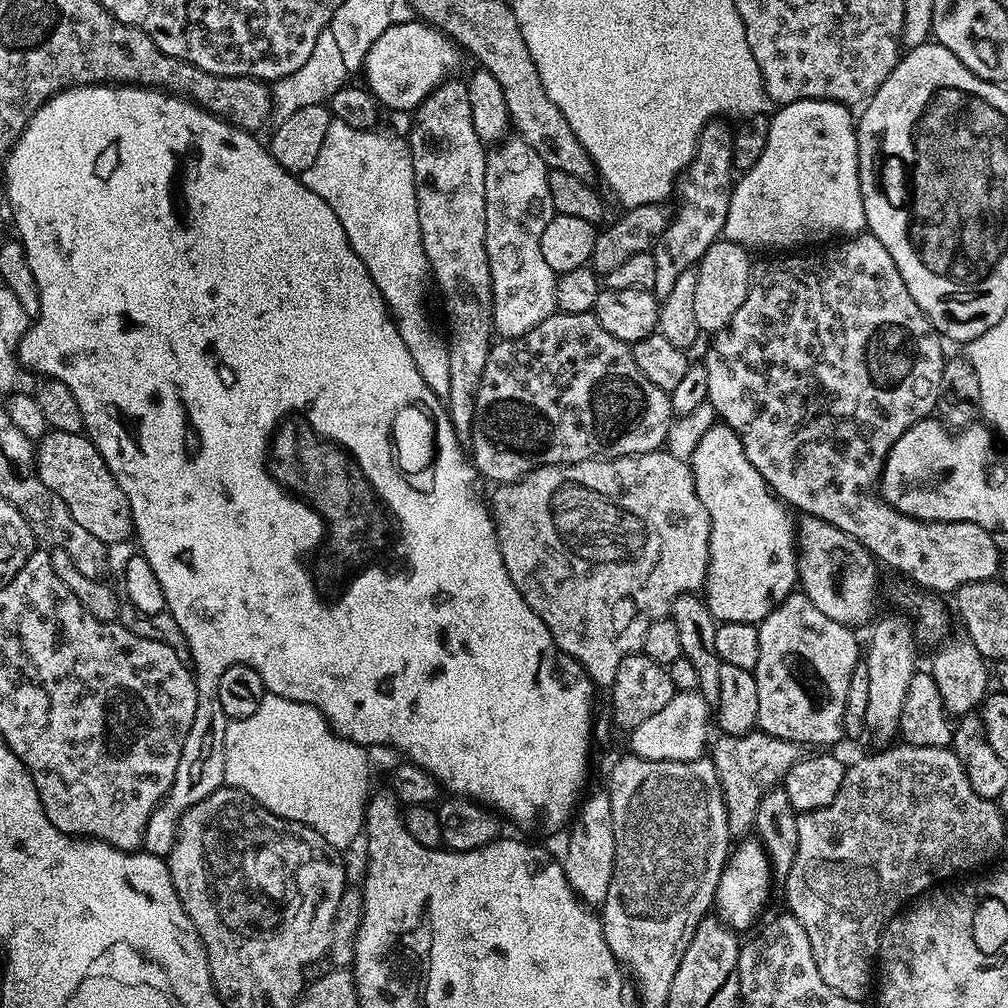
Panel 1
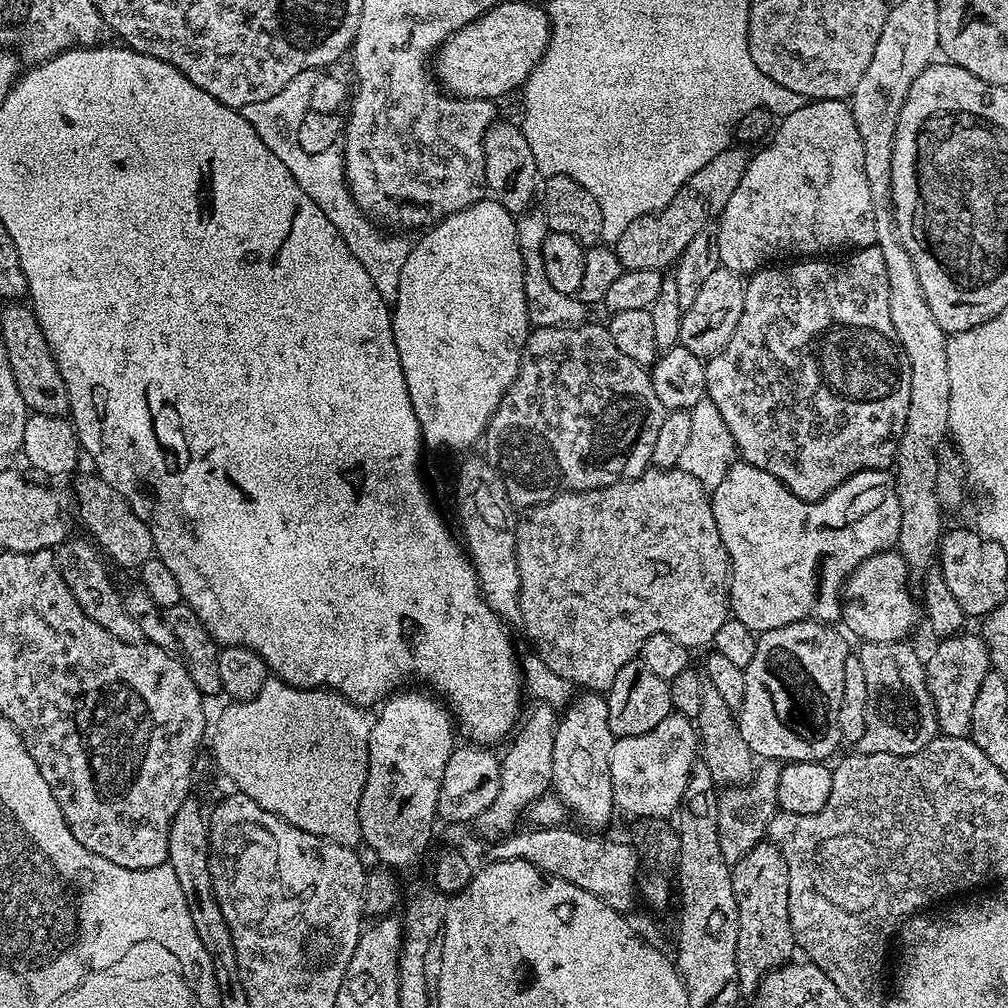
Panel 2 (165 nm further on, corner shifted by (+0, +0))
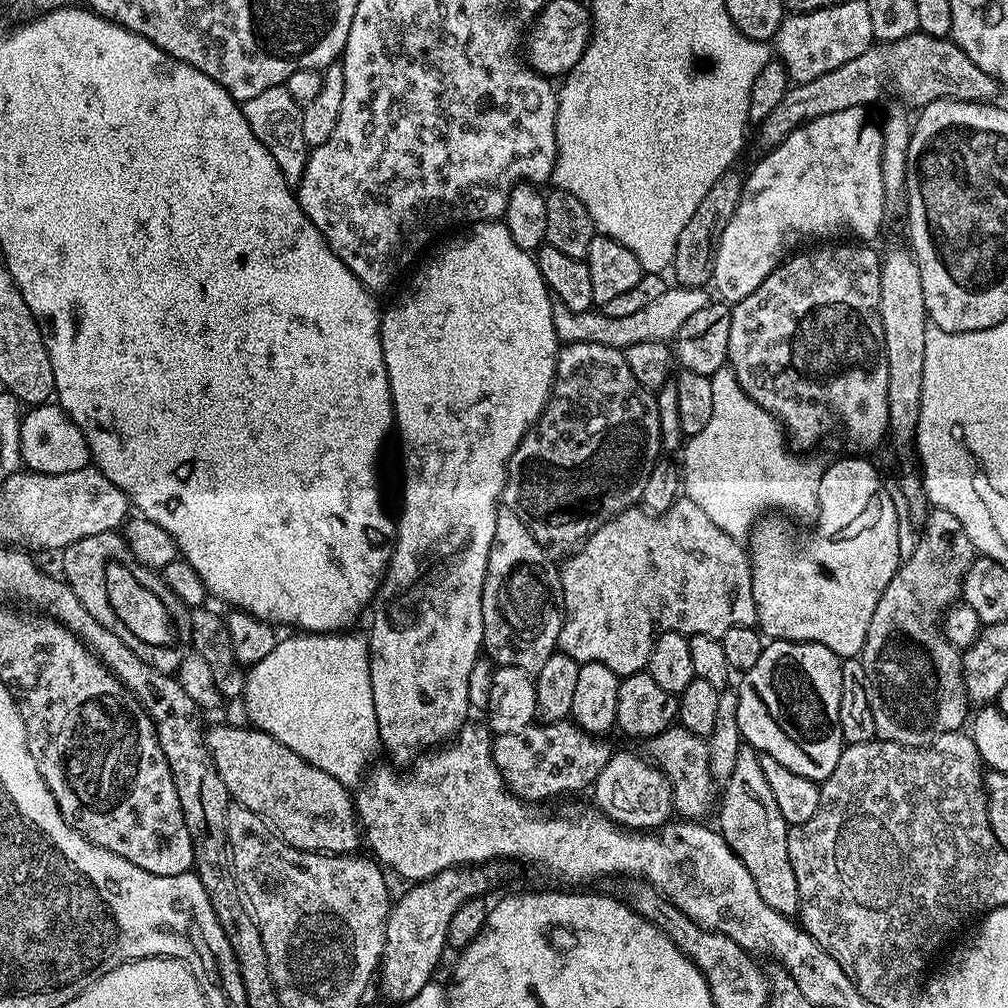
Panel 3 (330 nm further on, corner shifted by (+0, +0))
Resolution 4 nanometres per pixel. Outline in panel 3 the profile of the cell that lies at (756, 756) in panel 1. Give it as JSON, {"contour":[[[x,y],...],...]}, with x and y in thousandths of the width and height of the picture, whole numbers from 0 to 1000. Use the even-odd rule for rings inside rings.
{"contour":[[[925,504],[915,522],[909,545],[889,564],[883,581],[875,585],[867,613],[863,613],[863,625],[859,625],[857,646],[851,652],[857,659],[863,704],[867,708],[867,724],[872,733],[895,738],[898,742],[912,742],[935,728],[951,726],[957,721],[962,710],[962,695],[956,680],[954,647],[940,636],[931,616],[953,594],[956,570],[969,551],[954,518],[950,518],[942,506]]]}

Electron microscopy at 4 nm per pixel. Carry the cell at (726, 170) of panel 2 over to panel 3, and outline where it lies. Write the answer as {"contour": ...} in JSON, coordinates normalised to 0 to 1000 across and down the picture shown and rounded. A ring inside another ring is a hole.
{"contour":[[[915,31],[904,32],[899,38],[886,40],[884,42],[869,42],[864,48],[860,48],[851,58],[843,58],[843,62],[835,62],[831,69],[823,69],[812,77],[808,77],[799,83],[787,82],[782,92],[768,105],[768,110],[758,118],[749,128],[750,143],[755,152],[766,151],[790,127],[795,127],[808,117],[815,117],[819,113],[827,113],[831,109],[843,109],[844,107],[855,107],[865,105],[865,102],[881,87],[881,82],[889,86],[889,91],[901,103],[906,103],[909,109],[918,107],[928,99],[957,99],[958,101],[970,101],[978,103],[987,100],[991,93],[993,84],[978,69],[970,69],[962,58],[958,58],[956,51],[950,47],[948,41],[935,36],[924,36]]]}

